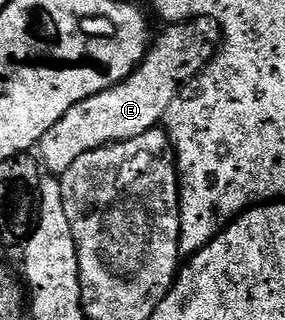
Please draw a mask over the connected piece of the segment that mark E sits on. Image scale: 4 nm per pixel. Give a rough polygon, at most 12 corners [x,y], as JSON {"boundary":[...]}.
{"boundary":[[220,23],[168,24],[144,61],[70,106],[38,145],[59,178],[82,154],[157,127],[222,43]]}

